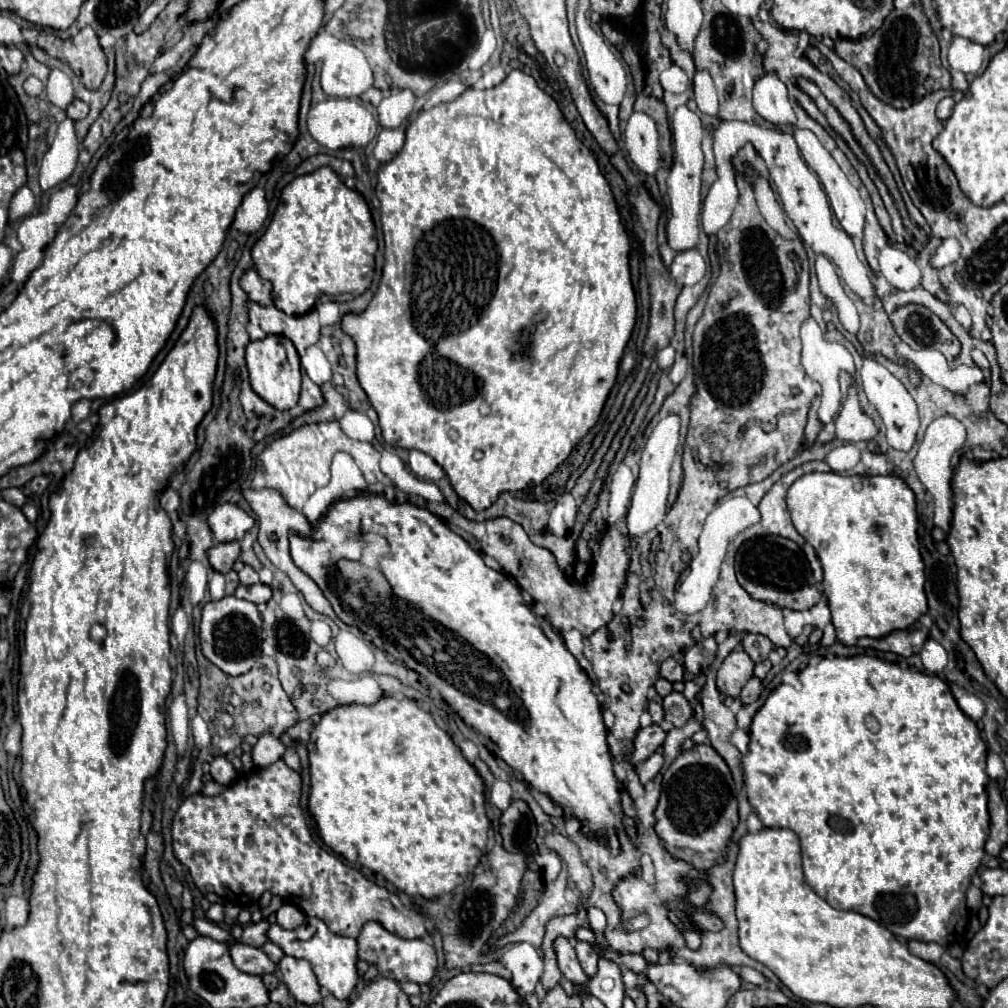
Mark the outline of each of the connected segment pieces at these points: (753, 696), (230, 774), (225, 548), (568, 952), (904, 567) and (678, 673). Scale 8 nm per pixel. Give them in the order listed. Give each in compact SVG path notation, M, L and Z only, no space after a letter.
M753 676L747 684L745 684L745 688L743 688L743 692L741 692L741 702L743 704L751 704L751 702L755 702L757 698L759 698L759 692L761 692L761 680L757 678L757 676Z
M217 756L211 762L211 776L217 784L221 786L229 786L235 778L237 778L237 770L233 768L233 764L225 758L225 756Z
M221 542L221 544L213 546L213 548L209 548L209 550L207 550L207 556L209 556L211 566L213 566L217 572L227 574L227 572L231 570L233 562L237 560L239 552L241 552L241 548L239 548L237 542Z
M557 936L555 942L553 942L553 948L555 948L555 956L557 956L557 964L559 964L559 970L561 974L575 982L575 984L583 984L587 982L589 978L585 976L585 972L581 970L579 966L579 960L577 960L577 954L575 954L575 948L569 944L569 940L565 936Z
M809 472L809 474L803 474L799 480L795 480L791 484L791 488L787 490L787 506L789 506L789 514L793 518L797 532L815 548L815 552L821 560L823 594L827 596L827 604L831 610L831 622L833 622L835 632L837 632L837 642L841 642L845 646L853 646L863 636L881 638L881 636L887 636L891 630L903 630L903 628L911 626L913 622L919 620L921 614L927 612L927 598L925 598L925 590L923 590L923 584L925 584L923 568L925 566L923 566L923 560L919 554L919 538L917 538L919 520L917 520L915 494L903 478L891 476L891 474L887 474L887 476L849 476L849 474L837 474L837 472Z
M667 658L667 660L661 664L659 674L661 674L661 678L665 678L665 680L669 680L669 682L683 680L683 666L677 664L673 658Z

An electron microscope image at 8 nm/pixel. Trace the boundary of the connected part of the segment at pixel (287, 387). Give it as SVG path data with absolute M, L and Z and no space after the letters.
M265 336L263 340L249 342L247 350L245 350L245 360L247 360L247 368L249 368L251 386L265 402L275 406L277 410L289 410L297 404L299 390L301 390L299 354L287 338L279 336L279 340L275 340L275 336L271 336L271 340L267 340L267 336Z

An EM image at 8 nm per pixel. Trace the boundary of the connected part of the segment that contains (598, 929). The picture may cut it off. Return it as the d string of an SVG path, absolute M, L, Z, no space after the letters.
M589 906L587 908L587 920L589 920L589 926L593 928L597 940L603 938L603 930L605 930L605 914L601 908L595 908L595 906Z

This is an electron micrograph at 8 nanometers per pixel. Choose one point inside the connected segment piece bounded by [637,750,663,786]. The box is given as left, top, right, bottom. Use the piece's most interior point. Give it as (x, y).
(646, 770)

